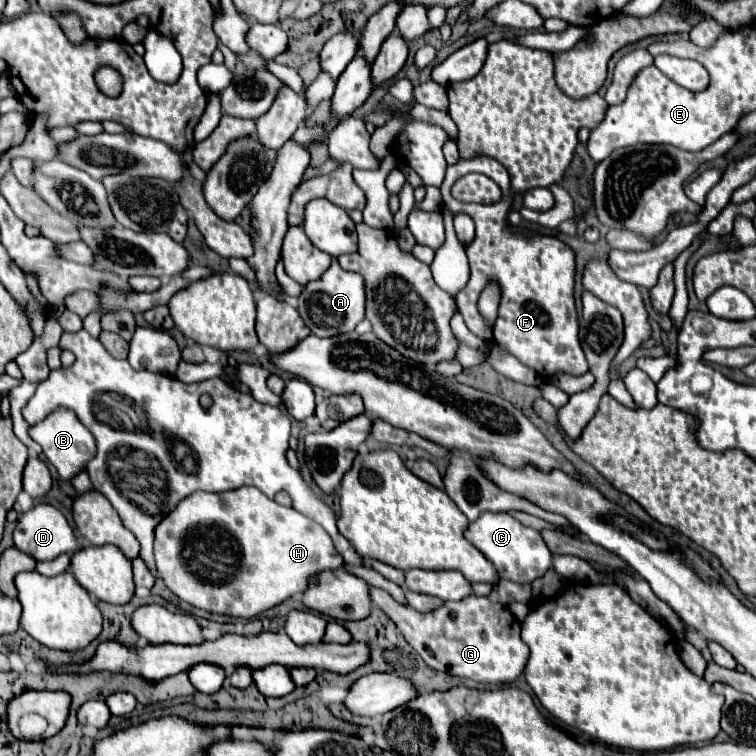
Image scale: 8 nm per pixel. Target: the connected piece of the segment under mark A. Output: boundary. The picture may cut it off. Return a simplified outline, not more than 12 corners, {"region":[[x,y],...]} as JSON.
{"region":[[337,262],[299,296],[315,336],[365,318],[363,280]]}

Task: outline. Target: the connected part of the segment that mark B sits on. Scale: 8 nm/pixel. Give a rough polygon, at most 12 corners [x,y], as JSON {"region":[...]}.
{"region":[[57,408],[29,436],[67,482],[97,454],[77,414]]}

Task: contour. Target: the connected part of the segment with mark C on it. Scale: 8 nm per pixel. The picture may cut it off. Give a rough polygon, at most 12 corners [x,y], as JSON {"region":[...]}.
{"region":[[483,512],[465,538],[499,578],[529,584],[551,568],[541,532]]}

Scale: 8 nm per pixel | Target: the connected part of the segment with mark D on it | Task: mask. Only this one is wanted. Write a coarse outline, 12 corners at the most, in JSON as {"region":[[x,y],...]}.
{"region":[[51,504],[21,514],[15,548],[35,560],[79,550],[75,532]]}

